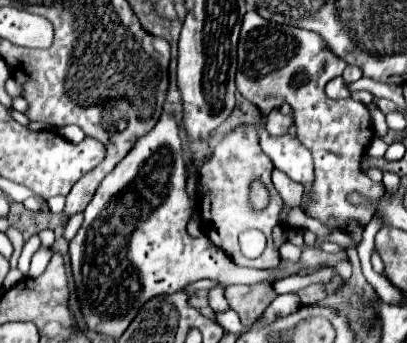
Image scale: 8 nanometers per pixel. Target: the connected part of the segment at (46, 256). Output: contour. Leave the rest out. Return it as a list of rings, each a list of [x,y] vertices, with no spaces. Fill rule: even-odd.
[[[41,246],[35,254],[33,254],[33,260],[31,260],[31,270],[29,270],[29,276],[41,276],[49,264],[53,256],[53,250],[47,248],[47,246]]]

